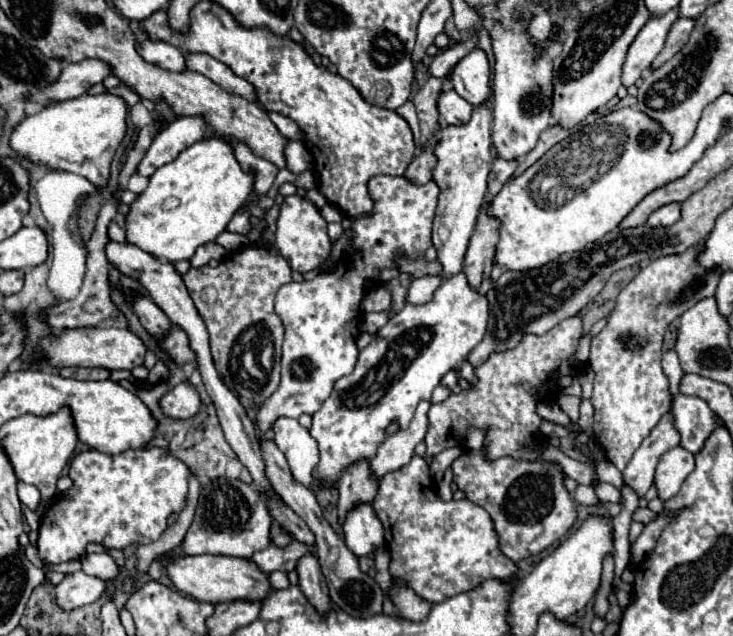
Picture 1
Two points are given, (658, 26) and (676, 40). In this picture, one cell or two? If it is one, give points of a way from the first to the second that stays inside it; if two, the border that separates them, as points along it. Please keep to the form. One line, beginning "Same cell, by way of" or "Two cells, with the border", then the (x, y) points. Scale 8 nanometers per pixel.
Two cells, with the border (651, 69), (655, 57), (659, 55), (660, 50), (664, 49), (664, 42), (667, 40), (671, 27), (680, 18)

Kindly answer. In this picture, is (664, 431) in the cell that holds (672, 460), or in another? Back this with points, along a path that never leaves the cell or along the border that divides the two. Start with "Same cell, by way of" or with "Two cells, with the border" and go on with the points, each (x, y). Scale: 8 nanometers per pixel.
Two cells, with the border (654, 483), (656, 466), (659, 464), (659, 459), (665, 453), (667, 453), (667, 451), (673, 449), (673, 447), (679, 446)

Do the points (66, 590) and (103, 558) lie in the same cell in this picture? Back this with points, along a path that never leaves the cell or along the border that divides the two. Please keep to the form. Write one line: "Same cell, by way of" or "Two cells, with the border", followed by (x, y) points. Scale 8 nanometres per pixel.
Two cells, with the border (82, 570), (83, 573), (86, 573), (87, 575), (99, 577), (100, 580), (114, 580), (118, 573), (118, 567)

